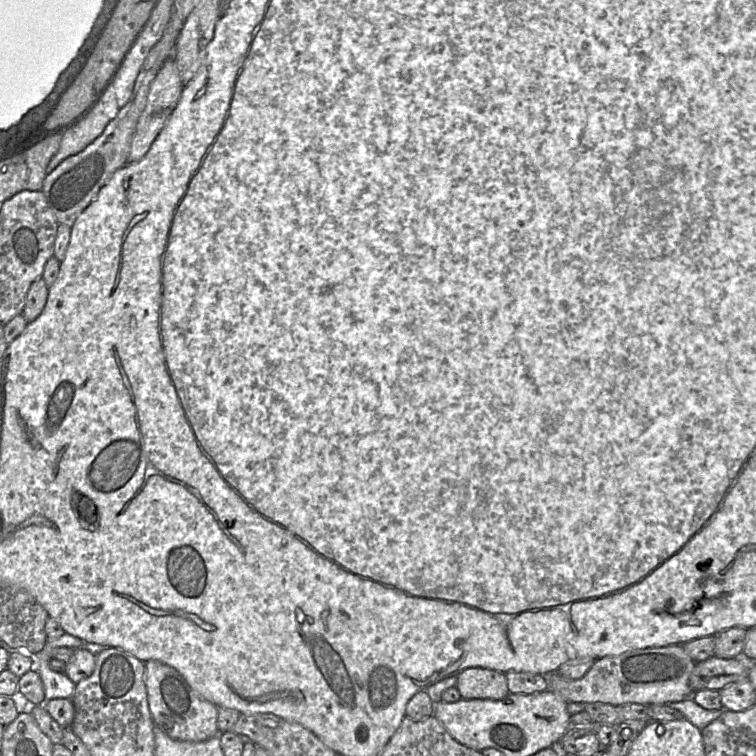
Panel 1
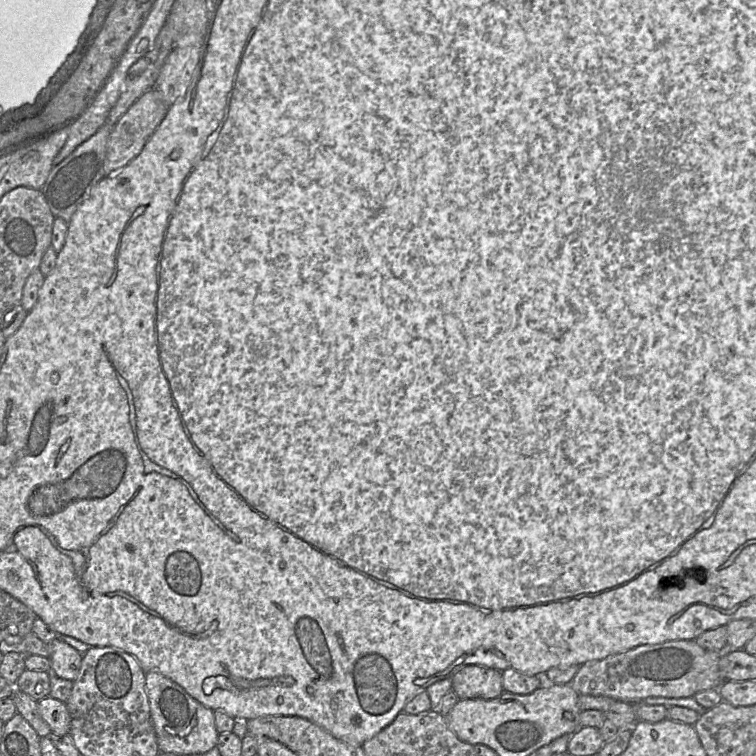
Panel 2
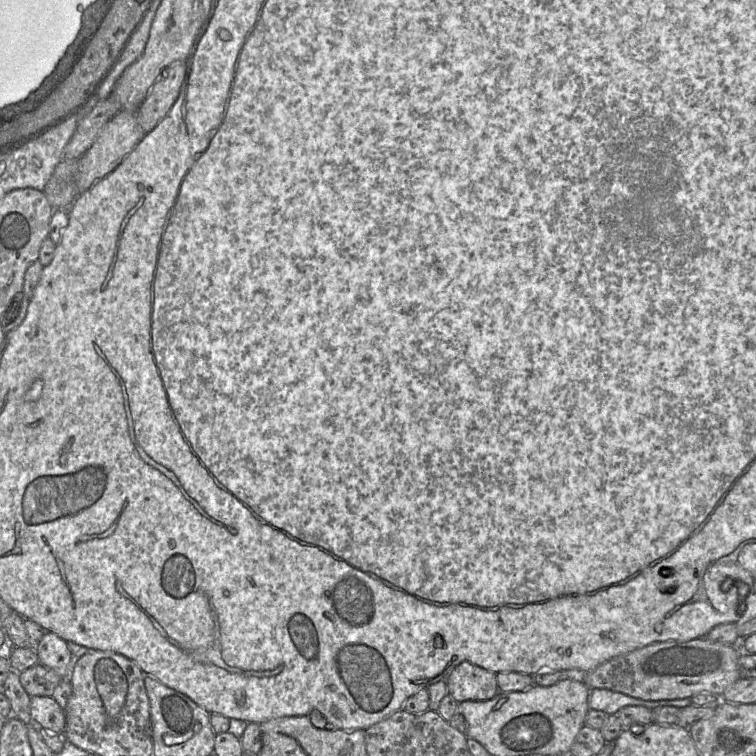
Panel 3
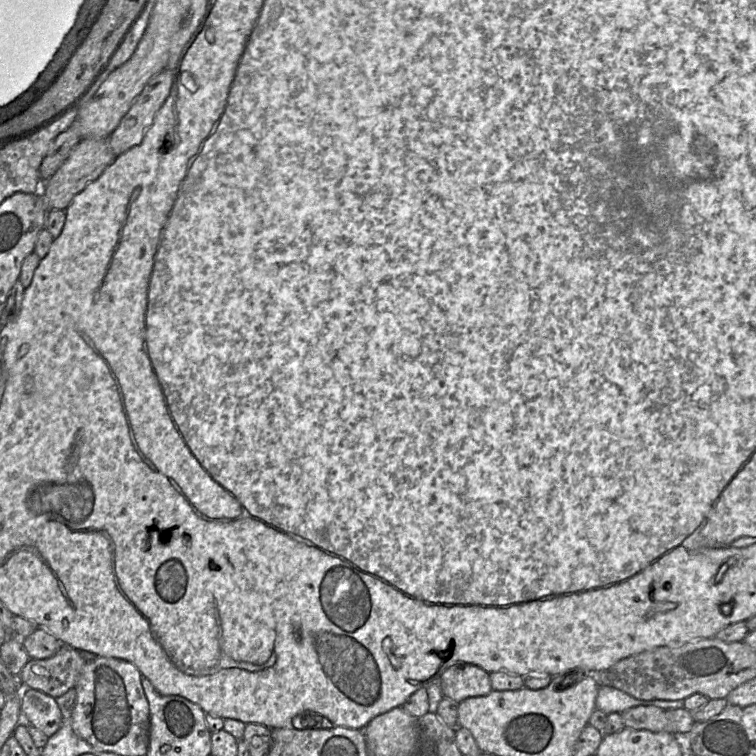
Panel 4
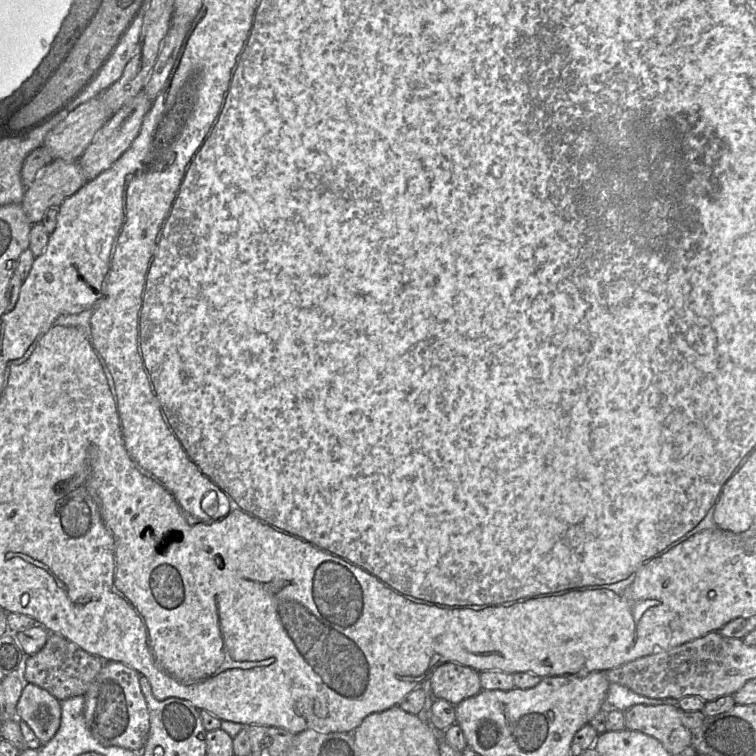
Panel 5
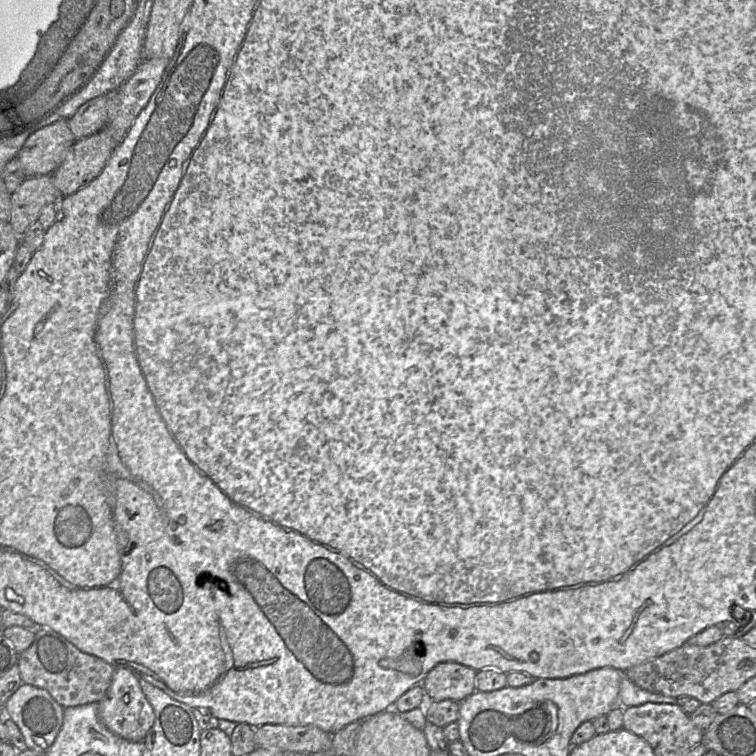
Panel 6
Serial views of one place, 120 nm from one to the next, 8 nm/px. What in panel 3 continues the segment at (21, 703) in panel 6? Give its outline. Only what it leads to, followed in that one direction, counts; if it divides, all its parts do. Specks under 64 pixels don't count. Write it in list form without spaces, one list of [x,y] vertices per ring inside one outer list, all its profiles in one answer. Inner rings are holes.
[[[30,696],[33,723],[53,734],[63,734],[66,727],[64,710],[52,696]]]

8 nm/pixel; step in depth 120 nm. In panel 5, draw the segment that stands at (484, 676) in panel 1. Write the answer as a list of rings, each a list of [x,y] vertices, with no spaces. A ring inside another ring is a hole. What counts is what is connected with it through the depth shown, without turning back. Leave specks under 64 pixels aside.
[[[447,662],[439,666],[430,680],[430,694],[454,706],[482,691],[480,675],[474,669]]]

